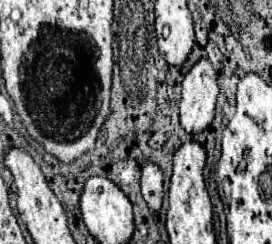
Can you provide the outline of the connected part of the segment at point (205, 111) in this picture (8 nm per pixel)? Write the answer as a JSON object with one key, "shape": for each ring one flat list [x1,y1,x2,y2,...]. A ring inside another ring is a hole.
{"shape":[[201,57,183,77,179,117,181,127,189,133,201,133,207,129,215,115,215,101,219,95,217,73,209,59]]}

